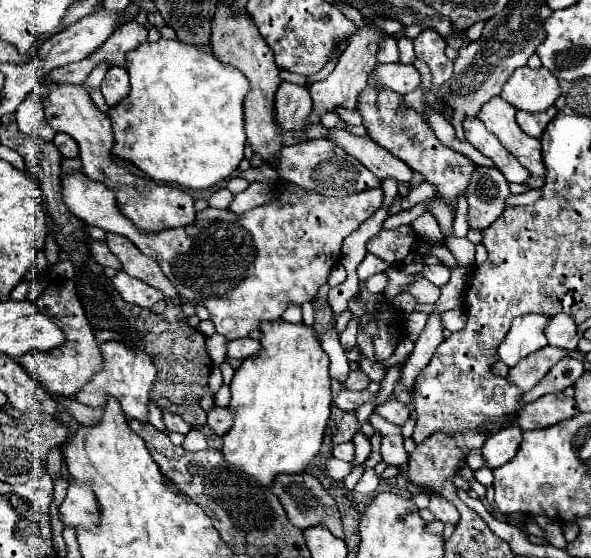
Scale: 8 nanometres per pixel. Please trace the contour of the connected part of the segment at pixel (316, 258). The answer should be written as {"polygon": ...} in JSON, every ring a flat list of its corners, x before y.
{"polygon":[[78,170,62,174,60,182,62,182,62,200,74,216,78,216,90,226,98,226,106,232,116,232,126,236,142,250,142,254,154,258,180,296,208,308,210,318,216,324,216,332,226,336,228,340,246,338,252,330,258,330,260,322,280,320,282,312,290,304,304,304,314,300,318,288,326,284,332,266,338,264,342,240,348,234,352,234,366,218,370,218,380,208,384,198,382,188,364,190,360,194,352,194,346,198,326,198,316,192,308,192,300,186,288,184,288,190,284,192,282,198,252,208,244,214,234,214,232,210,206,208,198,212,194,224,186,228,162,230,160,234,152,234,136,230,134,224,128,222,128,218,124,218,118,212,114,192,108,190,104,184,90,180]]}

